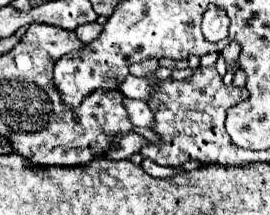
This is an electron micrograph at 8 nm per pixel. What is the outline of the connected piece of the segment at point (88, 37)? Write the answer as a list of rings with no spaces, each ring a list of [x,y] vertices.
[[[91,22],[91,24],[79,26],[75,32],[77,32],[77,36],[79,36],[85,44],[89,44],[89,42],[93,42],[93,40],[103,32],[103,26],[99,26],[97,22]]]

